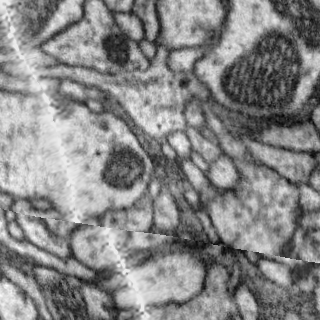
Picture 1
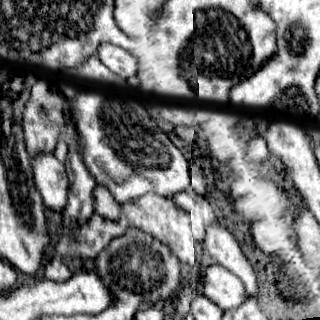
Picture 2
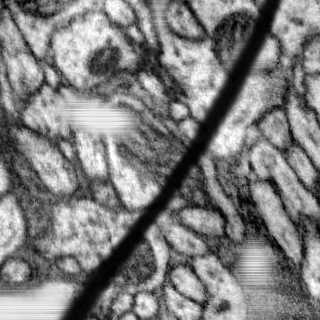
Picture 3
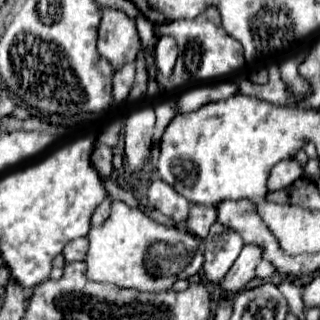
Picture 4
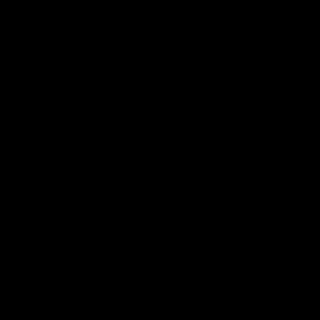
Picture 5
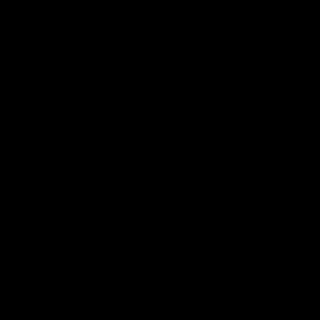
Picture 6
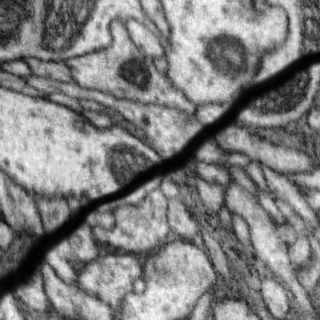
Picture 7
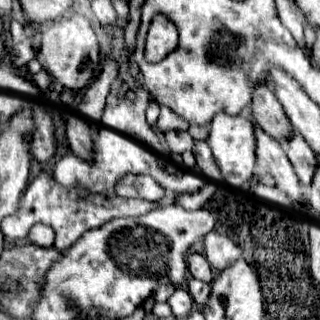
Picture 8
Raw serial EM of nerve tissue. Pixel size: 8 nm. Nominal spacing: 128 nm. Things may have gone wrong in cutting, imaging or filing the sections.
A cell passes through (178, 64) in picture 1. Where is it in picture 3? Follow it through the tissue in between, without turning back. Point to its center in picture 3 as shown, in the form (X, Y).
(90, 50)

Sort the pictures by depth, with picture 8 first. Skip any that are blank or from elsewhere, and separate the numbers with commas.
8, 3, 2, 7, 1, 4

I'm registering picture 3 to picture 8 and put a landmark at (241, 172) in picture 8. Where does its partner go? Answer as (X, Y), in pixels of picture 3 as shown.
(222, 150)

